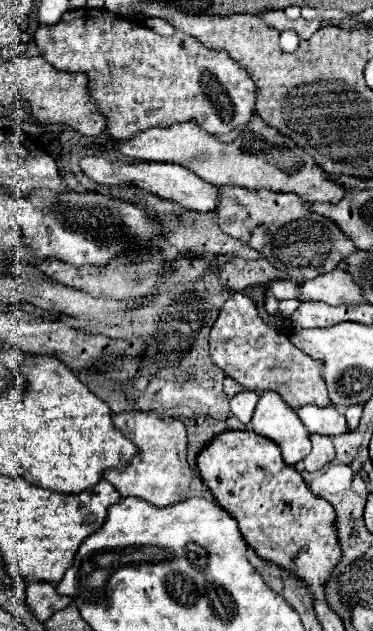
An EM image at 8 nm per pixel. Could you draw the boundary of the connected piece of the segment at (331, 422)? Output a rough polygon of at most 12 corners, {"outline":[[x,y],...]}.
{"outline":[[304,405],[296,413],[310,433],[344,437],[350,427],[336,407]]}

